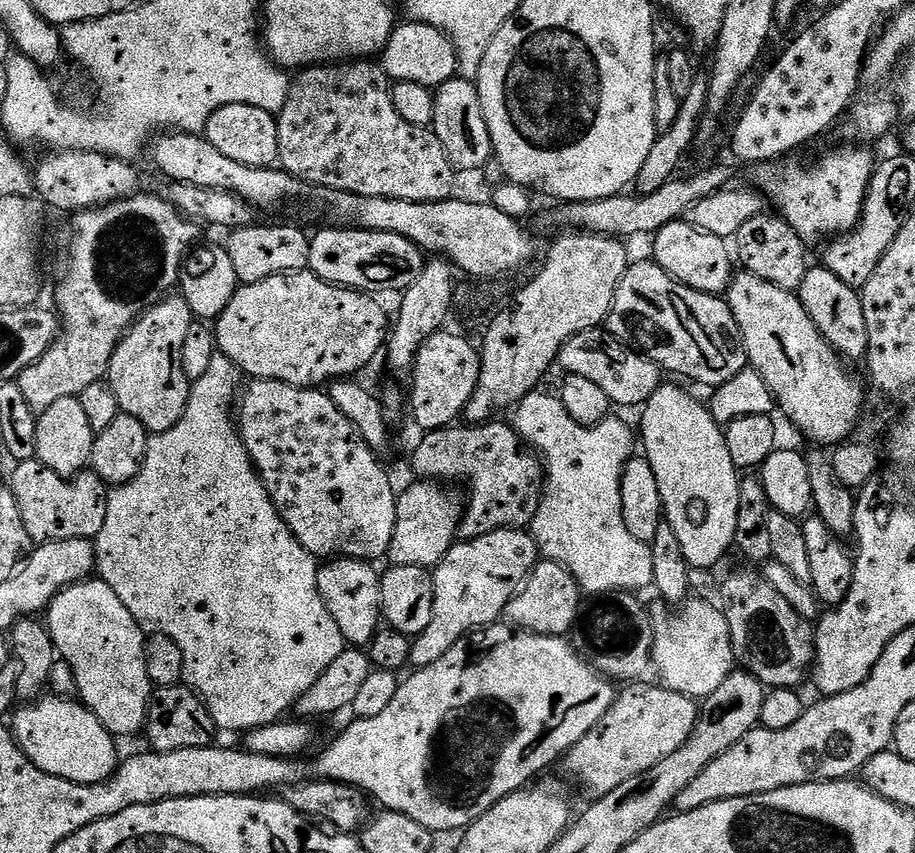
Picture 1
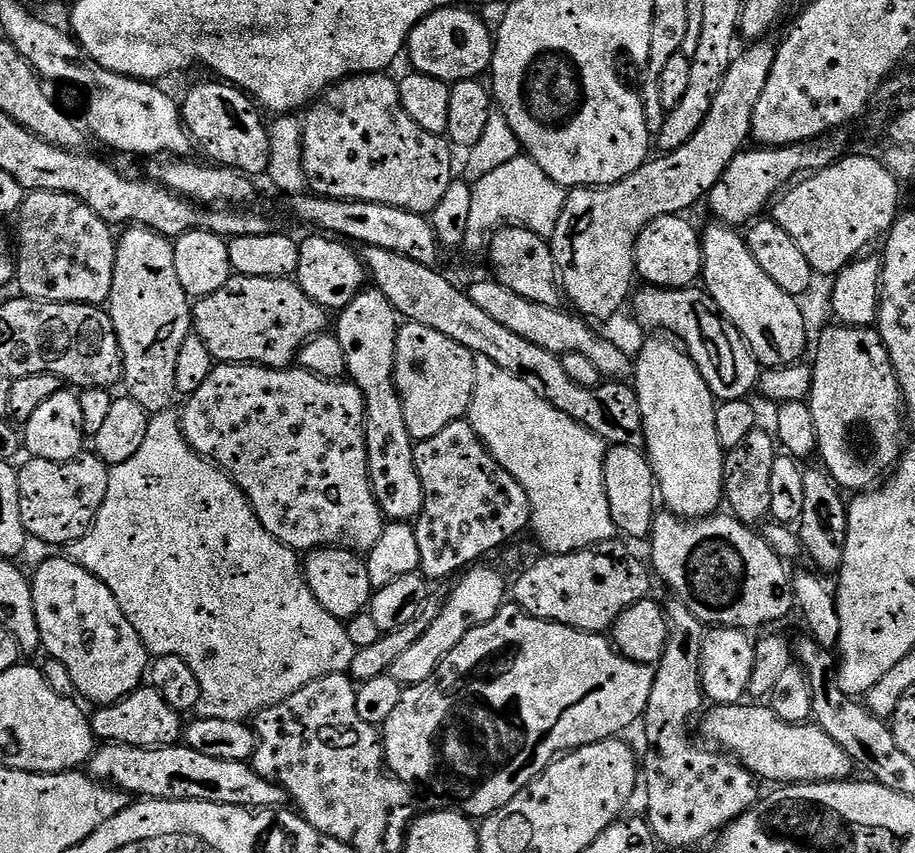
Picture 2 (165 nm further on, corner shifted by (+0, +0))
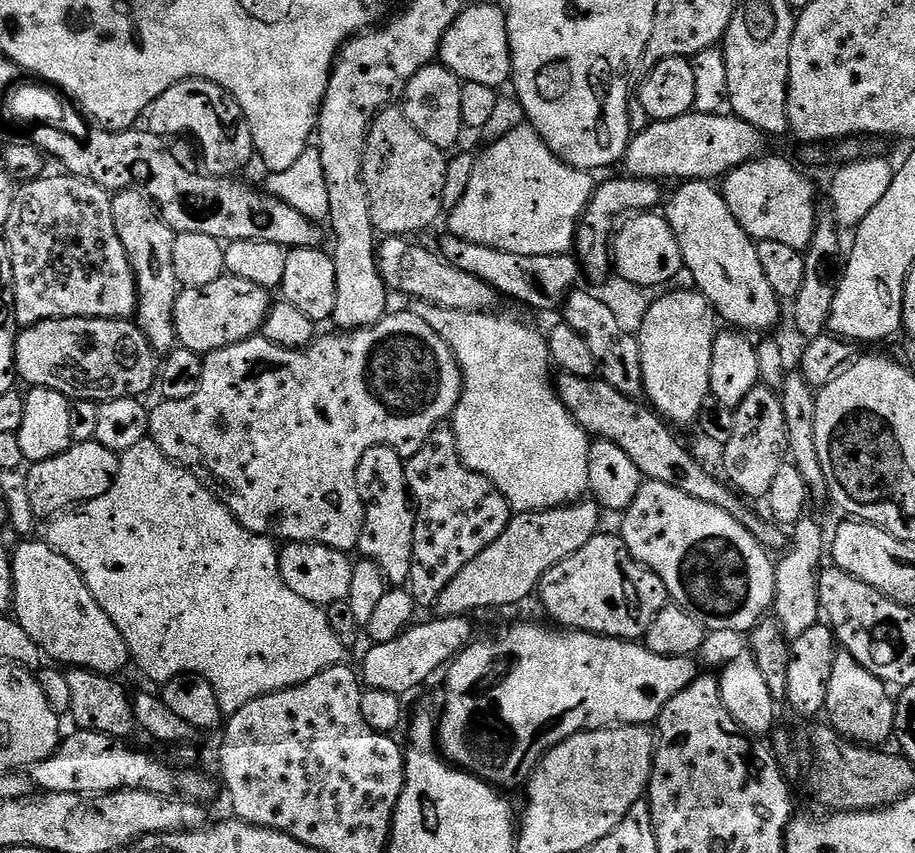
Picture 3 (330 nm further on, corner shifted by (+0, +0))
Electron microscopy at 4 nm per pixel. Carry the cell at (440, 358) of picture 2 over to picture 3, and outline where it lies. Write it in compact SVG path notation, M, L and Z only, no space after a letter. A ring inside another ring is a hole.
M411 310L395 312L383 316L377 324L359 328L356 332L340 330L335 333L337 336L321 335L303 350L283 348L270 342L263 334L257 334L234 346L207 353L202 366L202 386L198 386L198 391L190 394L190 398L185 400L164 400L157 408L153 407L149 411L150 439L162 450L162 454L176 461L187 472L194 473L228 507L230 514L234 514L236 521L246 530L259 536L275 538L280 542L321 544L339 552L351 553L359 549L364 525L364 503L358 494L356 471L358 462L362 462L362 454L366 454L366 450L381 446L392 448L399 456L405 458L418 454L418 450L422 450L422 442L426 442L432 431L445 423L456 411L464 389L464 375L460 372L450 346L446 346L446 342L442 342L437 332L430 330L430 326L426 326L426 322L422 322L422 318L418 318Z

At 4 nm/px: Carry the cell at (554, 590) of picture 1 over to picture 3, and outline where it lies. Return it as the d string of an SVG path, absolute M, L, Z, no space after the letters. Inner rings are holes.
M597 534L578 550L578 554L570 554L566 562L558 562L554 570L550 570L542 578L538 589L540 604L548 611L549 616L561 629L577 632L593 632L596 636L609 636L615 640L639 641L650 630L650 622L654 622L659 612L670 604L670 597L662 578L654 574L645 564L633 558L619 535L604 536Z

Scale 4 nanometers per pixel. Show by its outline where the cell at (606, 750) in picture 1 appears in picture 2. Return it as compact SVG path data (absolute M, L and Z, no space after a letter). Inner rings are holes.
M763 703L717 704L703 713L703 720L703 739L713 740L708 742L739 760L761 781L773 780L771 783L776 786L828 784L831 780L846 780L853 775L852 759L848 757L846 750L842 750L842 746L838 746L838 742L834 742L834 738L830 738L830 734L826 734L826 730L822 730L814 722L782 722L782 718L774 714L772 707Z

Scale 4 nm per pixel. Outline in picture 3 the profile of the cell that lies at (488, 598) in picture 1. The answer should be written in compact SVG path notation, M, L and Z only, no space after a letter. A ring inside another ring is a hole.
M445 616L433 619L433 624L413 623L402 635L390 642L372 644L364 656L362 684L365 689L386 690L403 697L404 692L420 688L436 671L452 663L469 644L473 643L472 620L467 616Z

